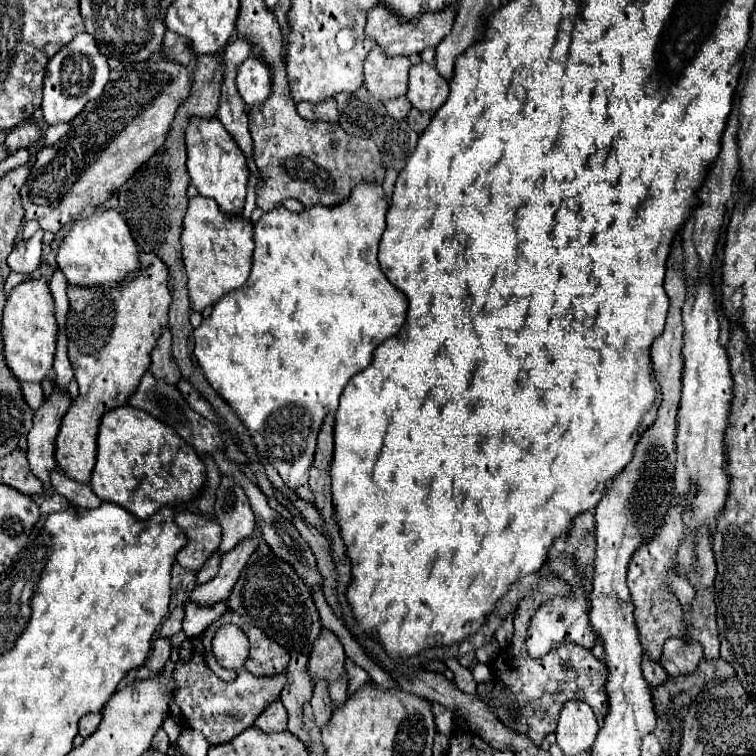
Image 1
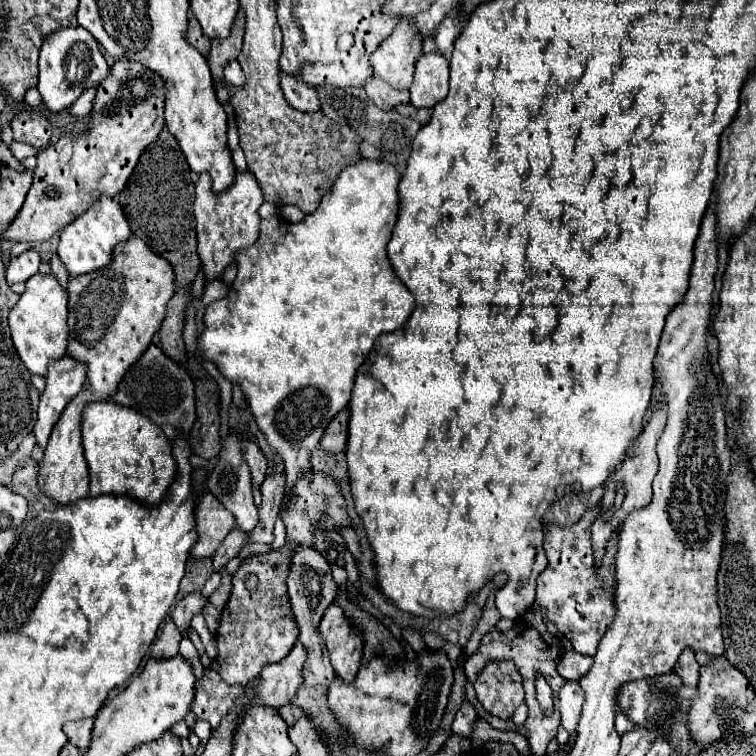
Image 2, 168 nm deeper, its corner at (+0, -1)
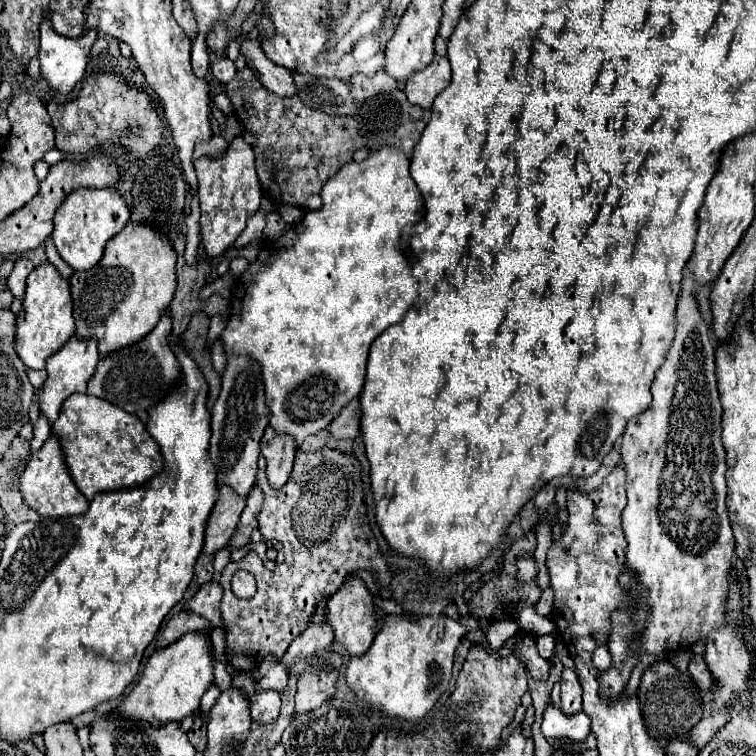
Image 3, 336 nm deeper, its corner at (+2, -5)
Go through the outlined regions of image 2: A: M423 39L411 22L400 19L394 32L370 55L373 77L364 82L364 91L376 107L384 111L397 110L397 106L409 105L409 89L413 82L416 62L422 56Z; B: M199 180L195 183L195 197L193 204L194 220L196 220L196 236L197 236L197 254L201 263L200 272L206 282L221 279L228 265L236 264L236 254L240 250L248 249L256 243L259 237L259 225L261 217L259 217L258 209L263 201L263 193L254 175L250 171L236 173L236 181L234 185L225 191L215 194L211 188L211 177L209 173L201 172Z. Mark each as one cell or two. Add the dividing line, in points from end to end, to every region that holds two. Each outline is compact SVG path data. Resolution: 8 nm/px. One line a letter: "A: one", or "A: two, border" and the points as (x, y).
A: two, border (373, 76), (378, 76), (398, 89), (408, 90)
B: one

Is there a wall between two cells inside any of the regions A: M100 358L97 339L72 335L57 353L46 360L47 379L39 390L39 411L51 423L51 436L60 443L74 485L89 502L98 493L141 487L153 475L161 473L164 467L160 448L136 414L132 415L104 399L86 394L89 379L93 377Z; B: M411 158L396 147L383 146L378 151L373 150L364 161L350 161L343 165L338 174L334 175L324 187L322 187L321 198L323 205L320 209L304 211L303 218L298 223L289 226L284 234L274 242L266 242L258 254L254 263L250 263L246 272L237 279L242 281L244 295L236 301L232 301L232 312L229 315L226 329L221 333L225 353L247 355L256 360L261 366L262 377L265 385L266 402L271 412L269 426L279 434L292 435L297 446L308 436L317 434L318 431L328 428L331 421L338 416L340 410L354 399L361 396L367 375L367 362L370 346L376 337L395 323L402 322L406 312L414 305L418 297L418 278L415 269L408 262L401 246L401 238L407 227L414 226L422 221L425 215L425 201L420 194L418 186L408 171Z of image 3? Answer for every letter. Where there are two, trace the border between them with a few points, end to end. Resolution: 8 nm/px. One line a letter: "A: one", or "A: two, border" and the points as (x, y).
A: two, border (85, 393), (73, 393), (62, 404), (55, 420), (51, 423)
B: one

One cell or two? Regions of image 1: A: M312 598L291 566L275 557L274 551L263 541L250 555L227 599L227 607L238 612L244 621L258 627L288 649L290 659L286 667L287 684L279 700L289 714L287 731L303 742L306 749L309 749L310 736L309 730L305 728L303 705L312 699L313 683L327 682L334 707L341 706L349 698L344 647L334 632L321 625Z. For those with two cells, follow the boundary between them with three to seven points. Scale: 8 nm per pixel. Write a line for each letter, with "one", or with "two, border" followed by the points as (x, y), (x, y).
A: two, border (323, 627), (311, 645), (306, 664), (307, 674), (313, 682)

